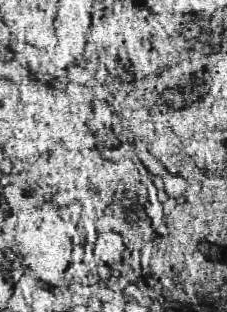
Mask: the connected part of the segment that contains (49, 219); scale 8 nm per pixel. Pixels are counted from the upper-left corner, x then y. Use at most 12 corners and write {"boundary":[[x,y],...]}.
{"boundary":[[56,211],[16,215],[20,255],[56,287],[70,263],[76,221]]}

